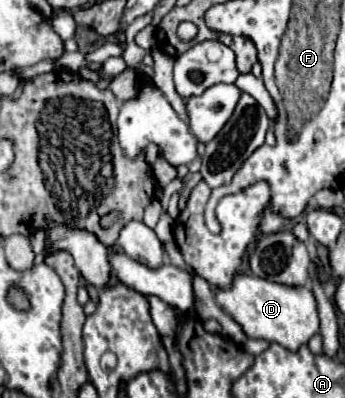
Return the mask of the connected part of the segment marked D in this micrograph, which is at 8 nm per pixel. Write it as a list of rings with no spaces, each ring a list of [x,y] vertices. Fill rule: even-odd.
[[[236,274],[230,288],[216,290],[216,302],[222,306],[224,312],[232,316],[234,322],[242,326],[248,338],[276,342],[288,350],[298,350],[320,330],[316,298],[306,286],[290,288],[284,284],[262,280],[258,276]]]

